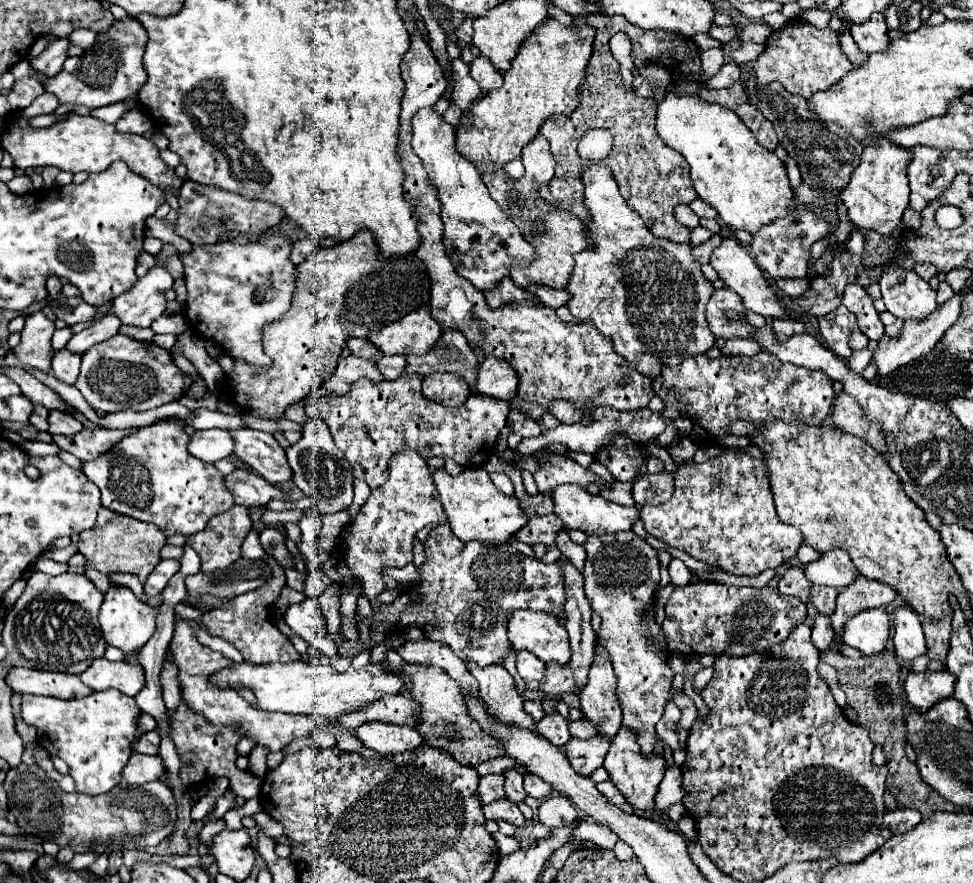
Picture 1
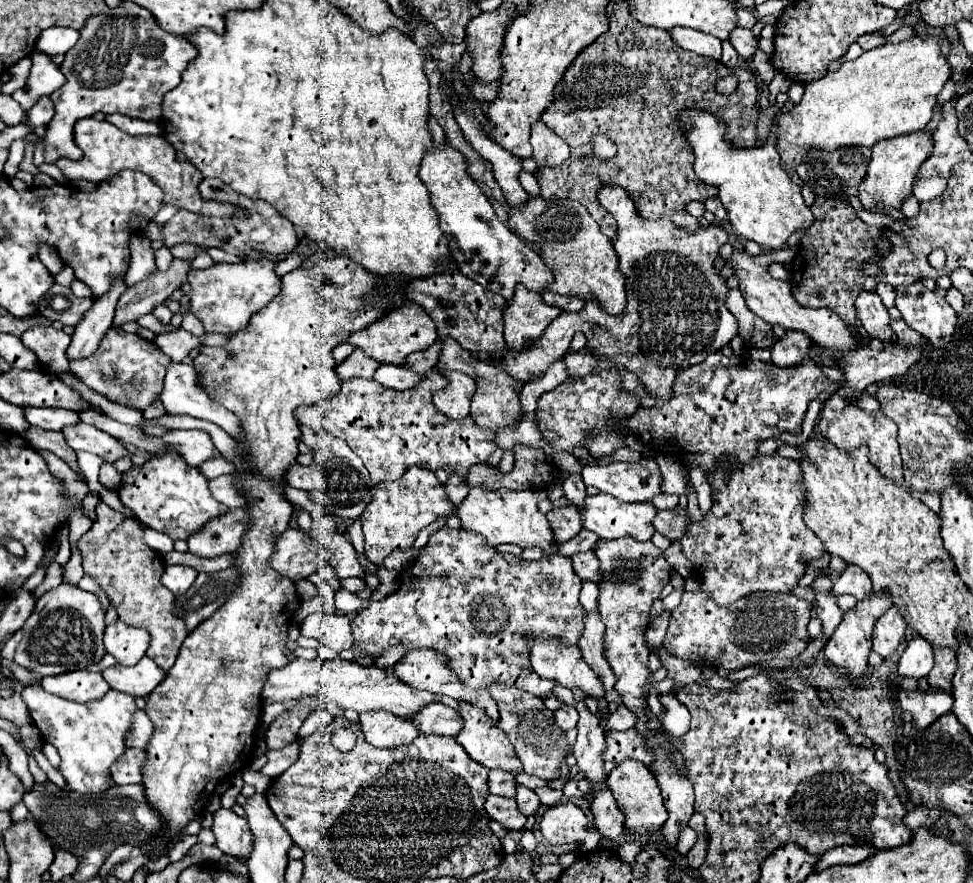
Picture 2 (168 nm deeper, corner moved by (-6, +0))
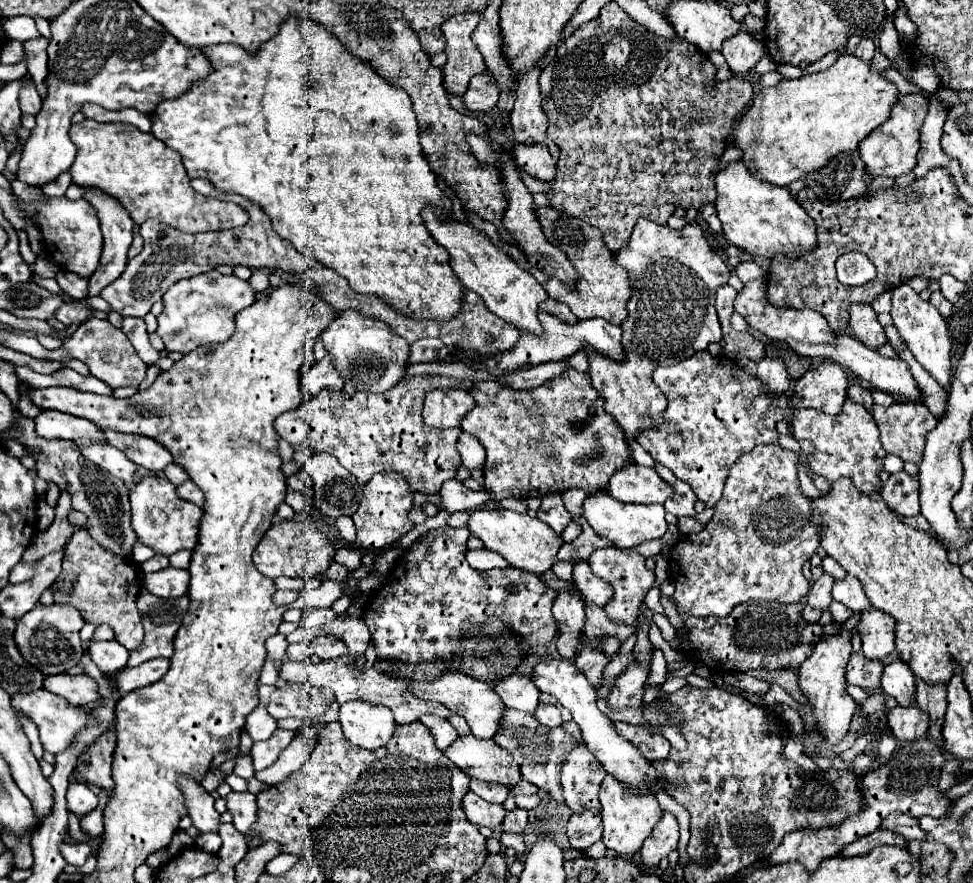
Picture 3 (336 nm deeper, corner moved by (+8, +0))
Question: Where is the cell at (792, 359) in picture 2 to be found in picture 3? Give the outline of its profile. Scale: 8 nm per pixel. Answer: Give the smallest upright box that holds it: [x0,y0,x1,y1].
[758,357,790,393]

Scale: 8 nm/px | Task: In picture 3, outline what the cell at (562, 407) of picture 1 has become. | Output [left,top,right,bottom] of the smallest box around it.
[460,369,634,501]

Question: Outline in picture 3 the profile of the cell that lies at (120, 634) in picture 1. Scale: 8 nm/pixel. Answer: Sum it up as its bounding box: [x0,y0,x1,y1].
[90,639,130,675]

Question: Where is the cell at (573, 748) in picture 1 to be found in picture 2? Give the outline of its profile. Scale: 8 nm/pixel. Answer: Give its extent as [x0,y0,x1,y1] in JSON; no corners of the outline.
[606,727,656,765]

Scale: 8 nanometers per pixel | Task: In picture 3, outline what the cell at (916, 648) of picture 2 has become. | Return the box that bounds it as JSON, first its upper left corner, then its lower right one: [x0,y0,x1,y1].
[882,657,916,707]

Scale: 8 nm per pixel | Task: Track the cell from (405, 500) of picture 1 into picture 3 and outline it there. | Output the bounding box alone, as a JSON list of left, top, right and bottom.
[352,473,414,553]

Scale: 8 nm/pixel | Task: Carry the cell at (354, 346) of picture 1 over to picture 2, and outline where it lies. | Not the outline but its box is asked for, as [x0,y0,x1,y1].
[336,349,378,381]

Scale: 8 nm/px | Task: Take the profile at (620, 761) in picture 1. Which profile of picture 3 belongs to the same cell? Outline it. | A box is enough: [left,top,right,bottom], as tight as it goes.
[600,773,662,857]

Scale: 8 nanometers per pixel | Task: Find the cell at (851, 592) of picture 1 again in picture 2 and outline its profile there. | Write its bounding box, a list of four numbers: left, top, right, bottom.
[824,595,890,685]

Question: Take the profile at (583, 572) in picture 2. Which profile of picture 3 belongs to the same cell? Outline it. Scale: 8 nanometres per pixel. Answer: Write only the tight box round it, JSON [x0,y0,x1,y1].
[572,561,612,607]

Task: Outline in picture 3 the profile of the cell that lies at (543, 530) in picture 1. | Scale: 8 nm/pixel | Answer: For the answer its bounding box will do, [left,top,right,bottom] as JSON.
[536,493,572,533]

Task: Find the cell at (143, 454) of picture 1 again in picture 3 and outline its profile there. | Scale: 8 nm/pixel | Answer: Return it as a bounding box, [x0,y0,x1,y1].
[130,475,204,555]

